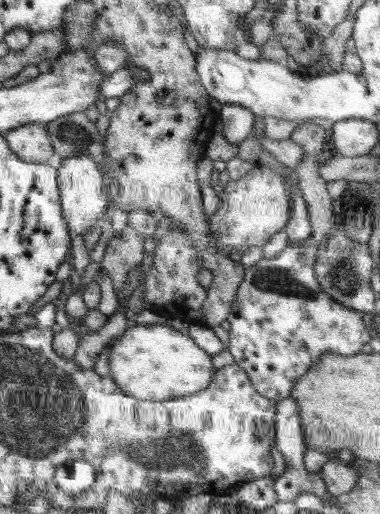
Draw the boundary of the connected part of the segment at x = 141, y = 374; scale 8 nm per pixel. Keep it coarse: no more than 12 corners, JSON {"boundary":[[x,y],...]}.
{"boundary":[[131,324],[107,347],[128,396],[206,390],[216,369],[168,324]]}

